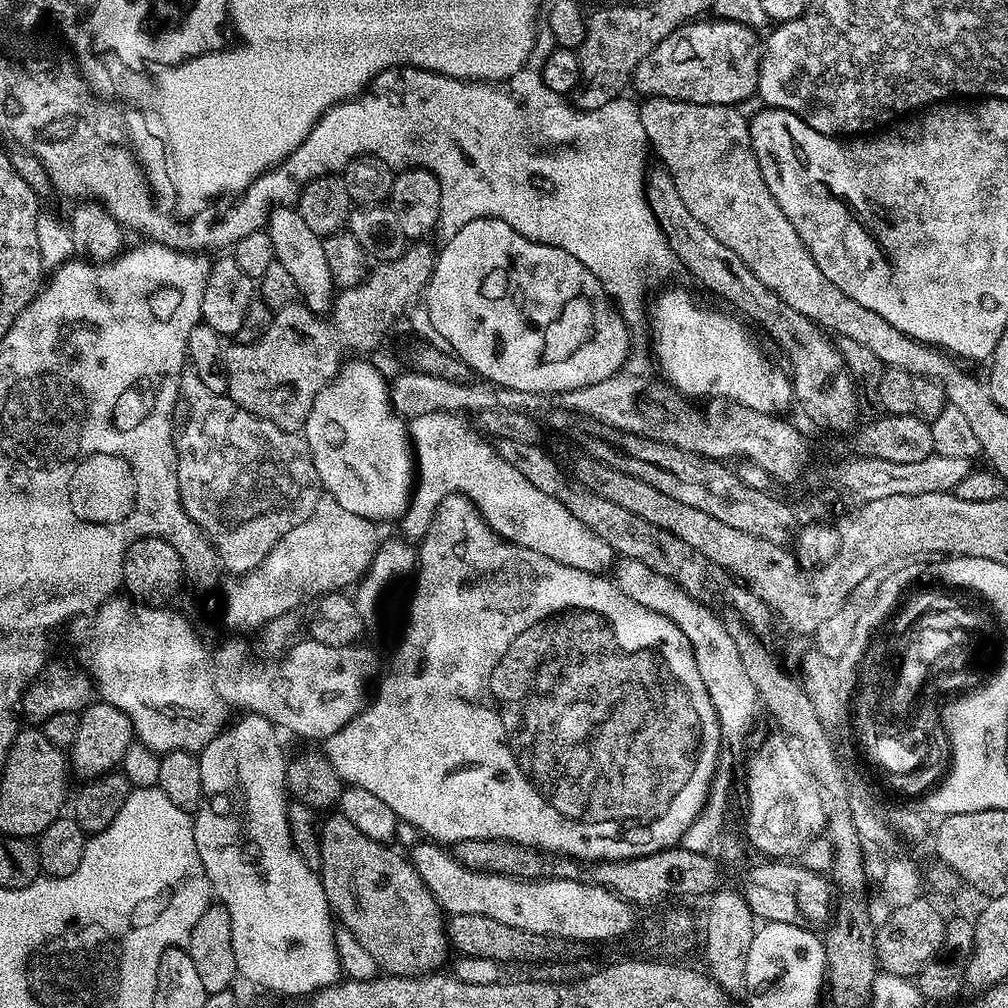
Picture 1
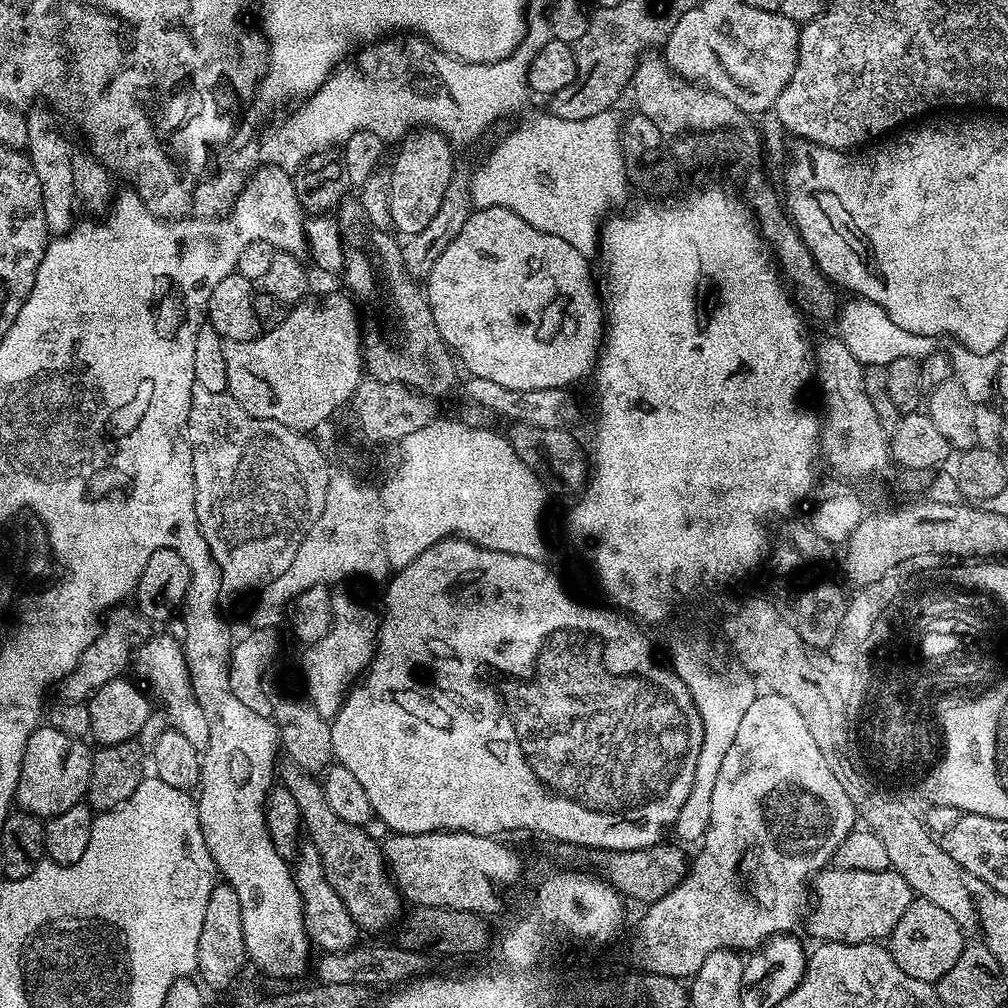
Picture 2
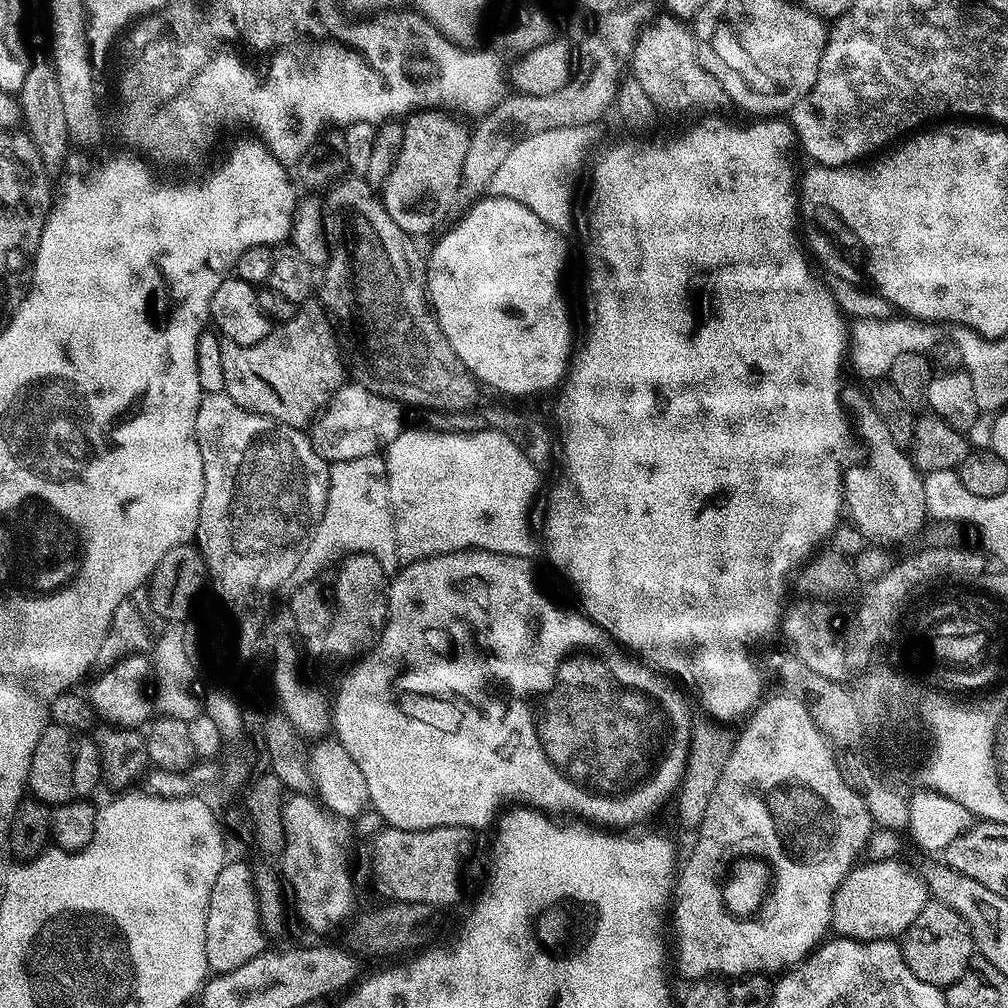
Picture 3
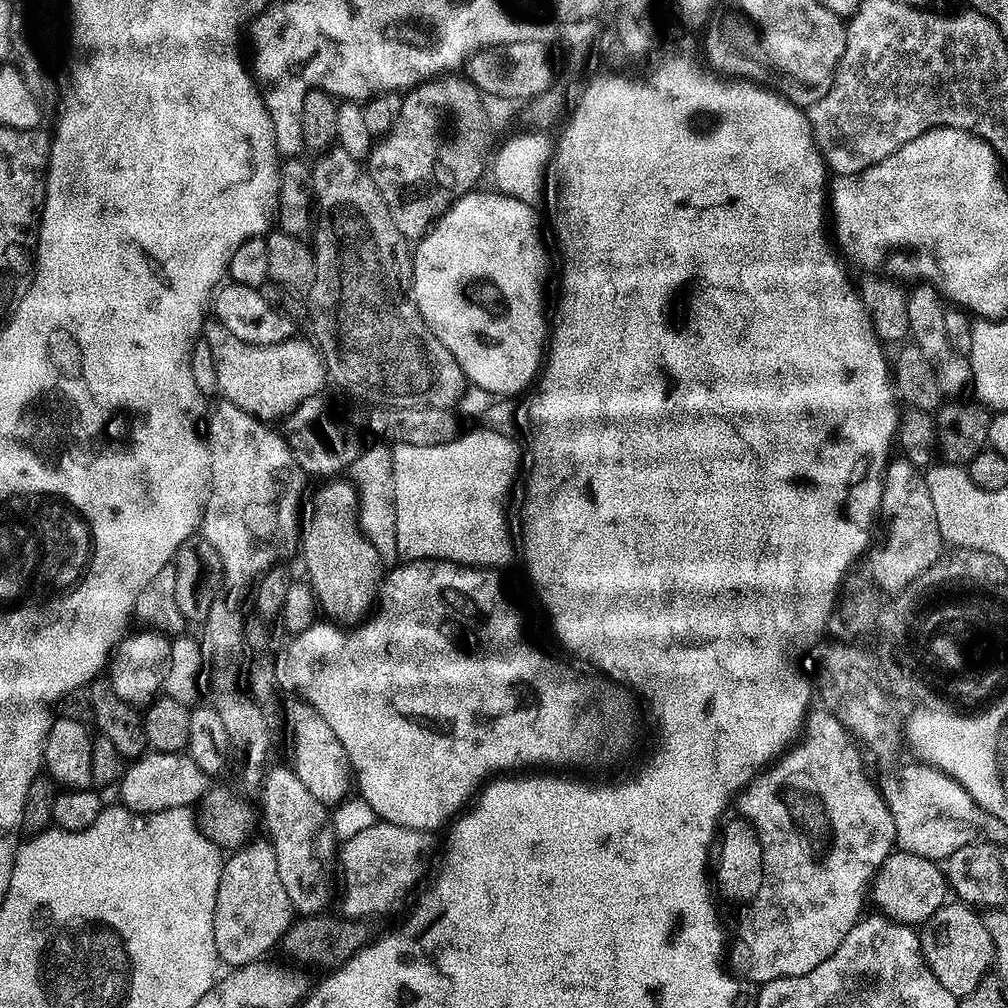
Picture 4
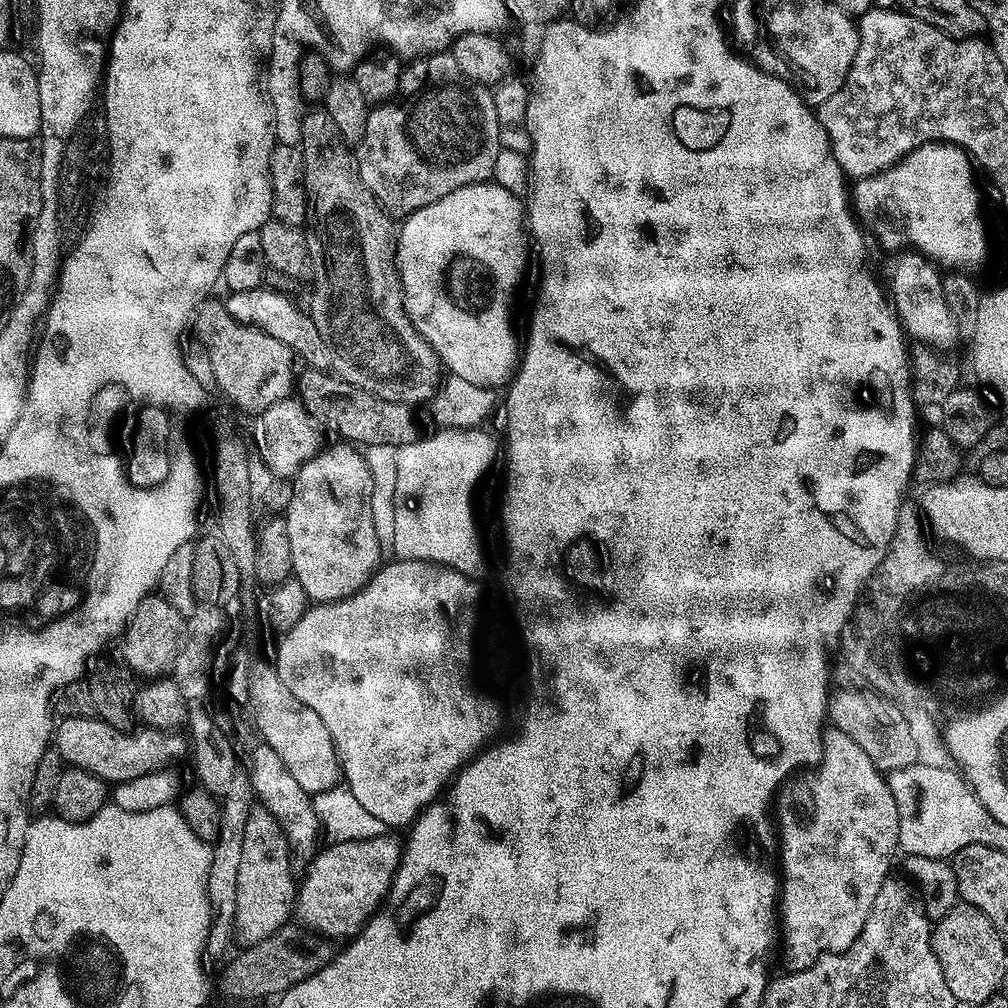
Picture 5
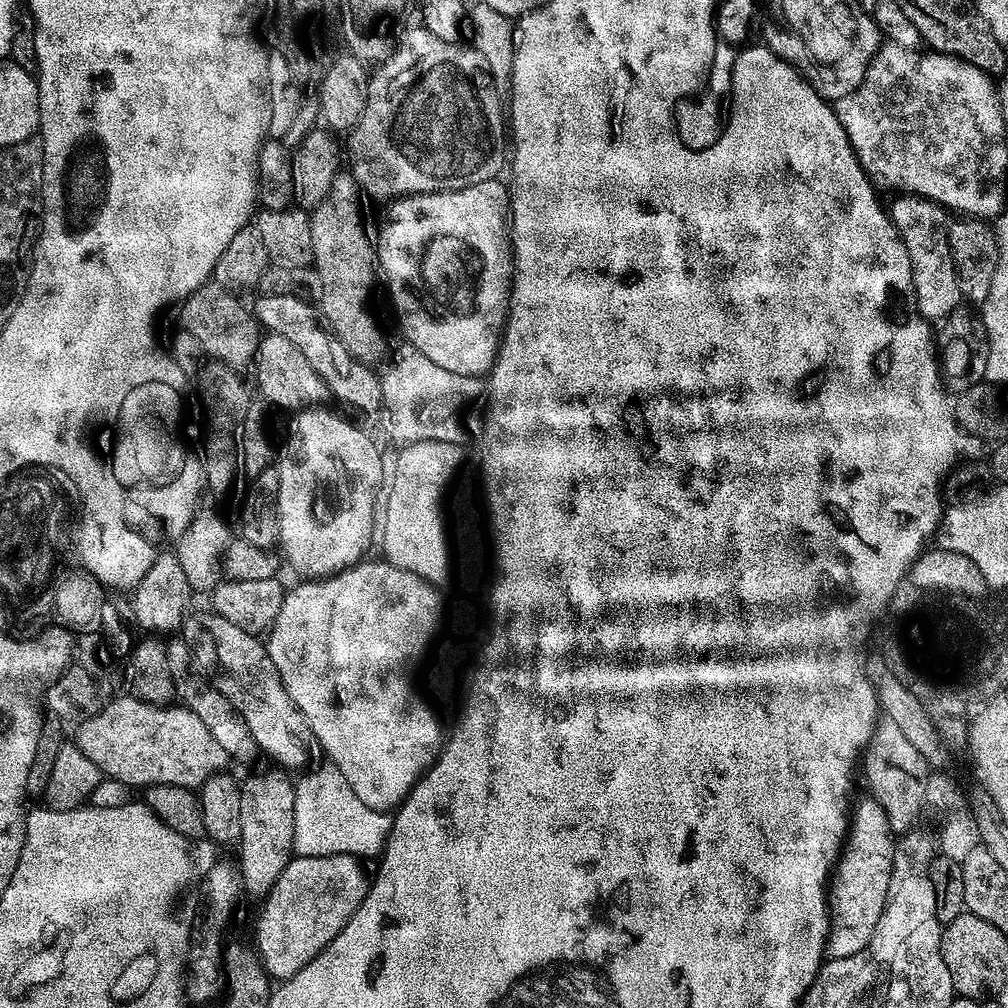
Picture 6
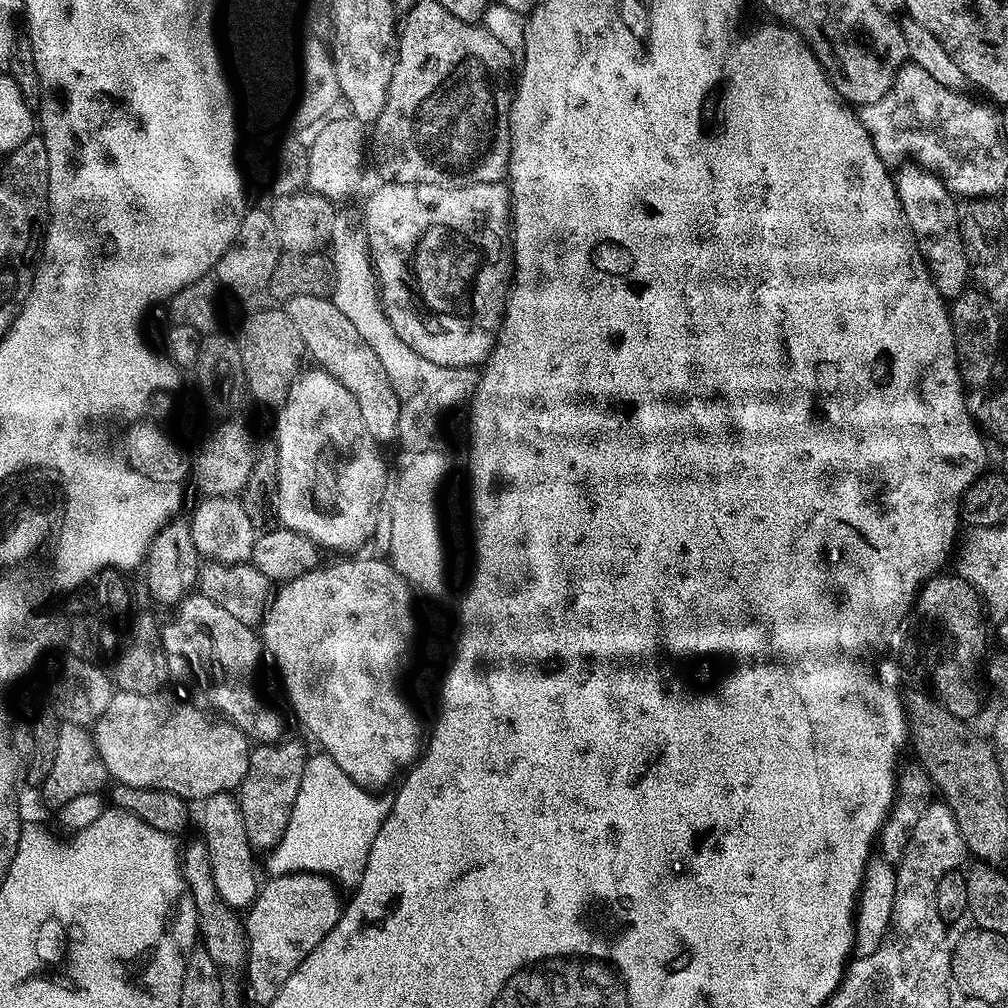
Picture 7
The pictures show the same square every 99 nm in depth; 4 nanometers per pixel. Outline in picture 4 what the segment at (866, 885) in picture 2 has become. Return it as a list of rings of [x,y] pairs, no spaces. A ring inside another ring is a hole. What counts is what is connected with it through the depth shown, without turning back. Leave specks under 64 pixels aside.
[[[894,850],[880,864],[870,886],[871,899],[873,896],[879,911],[892,920],[913,926],[921,925],[932,917],[947,901],[949,892],[947,875],[935,861],[902,850]]]

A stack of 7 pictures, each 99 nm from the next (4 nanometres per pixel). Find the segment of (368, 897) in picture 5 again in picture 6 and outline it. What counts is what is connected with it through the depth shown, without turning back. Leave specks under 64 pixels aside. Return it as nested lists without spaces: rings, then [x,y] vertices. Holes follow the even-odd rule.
[[[296,856],[289,860],[286,870],[278,874],[278,882],[263,897],[264,909],[256,920],[256,941],[254,947],[260,963],[273,981],[283,982],[290,979],[302,966],[306,966],[328,943],[350,922],[360,903],[368,892],[369,877],[364,877],[364,868],[354,856]]]

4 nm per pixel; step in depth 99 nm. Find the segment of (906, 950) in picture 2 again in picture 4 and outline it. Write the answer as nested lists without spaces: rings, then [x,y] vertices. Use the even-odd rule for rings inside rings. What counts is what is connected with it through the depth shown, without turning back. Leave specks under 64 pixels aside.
[[[945,902],[940,909],[927,921],[922,924],[918,935],[920,938],[920,952],[924,955],[924,960],[928,963],[928,968],[950,990],[950,994],[957,998],[970,994],[989,975],[988,967],[993,967],[993,956],[995,946],[992,945],[990,931],[984,925],[984,917],[975,907],[963,902]]]

